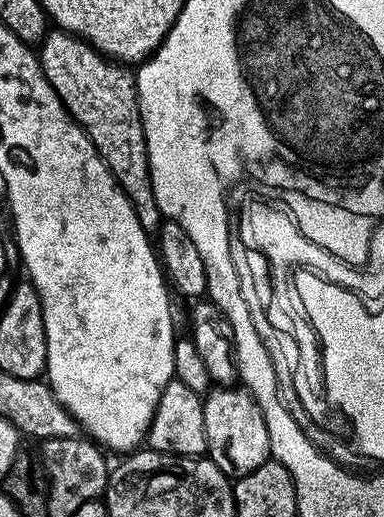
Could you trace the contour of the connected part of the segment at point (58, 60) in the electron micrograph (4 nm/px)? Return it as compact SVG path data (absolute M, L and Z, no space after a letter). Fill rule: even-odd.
M62 29L48 30L37 47L39 64L57 97L65 105L65 109L79 122L86 135L91 138L97 153L105 161L105 165L113 173L117 185L129 197L133 205L133 213L137 213L137 221L148 233L158 232L161 226L161 216L157 209L157 197L153 197L153 181L149 173L149 157L145 145L145 129L141 121L139 98L135 88L135 71L130 66L102 55L90 43Z

